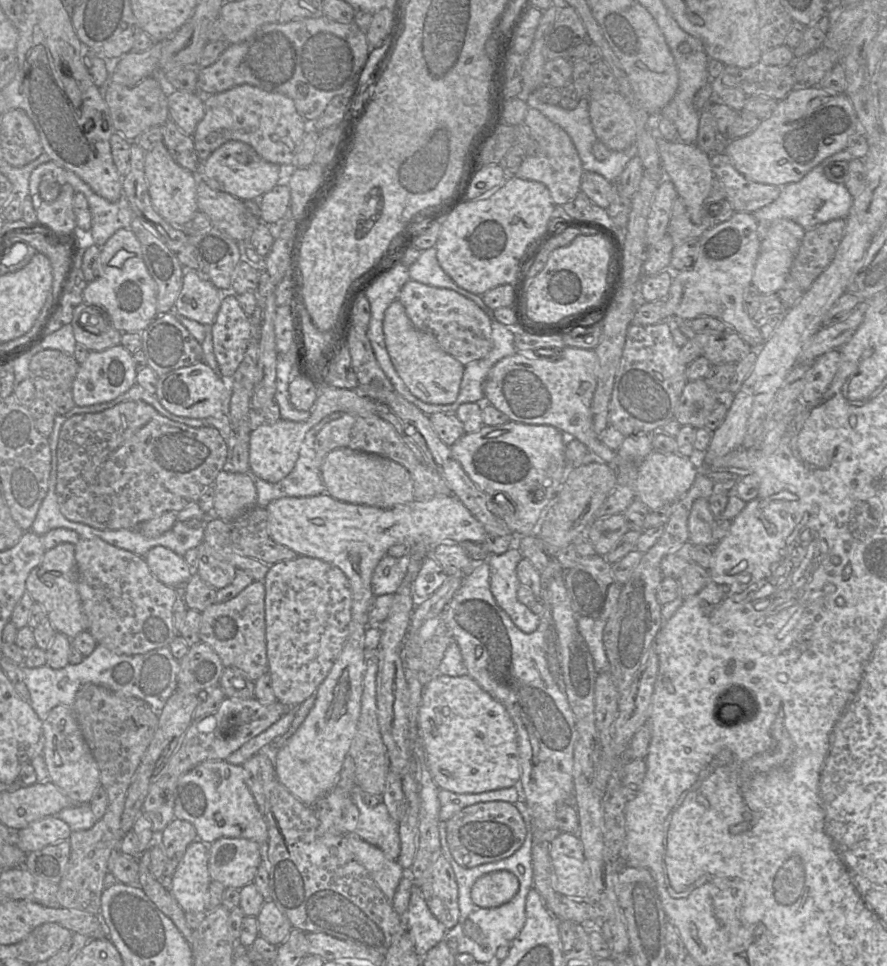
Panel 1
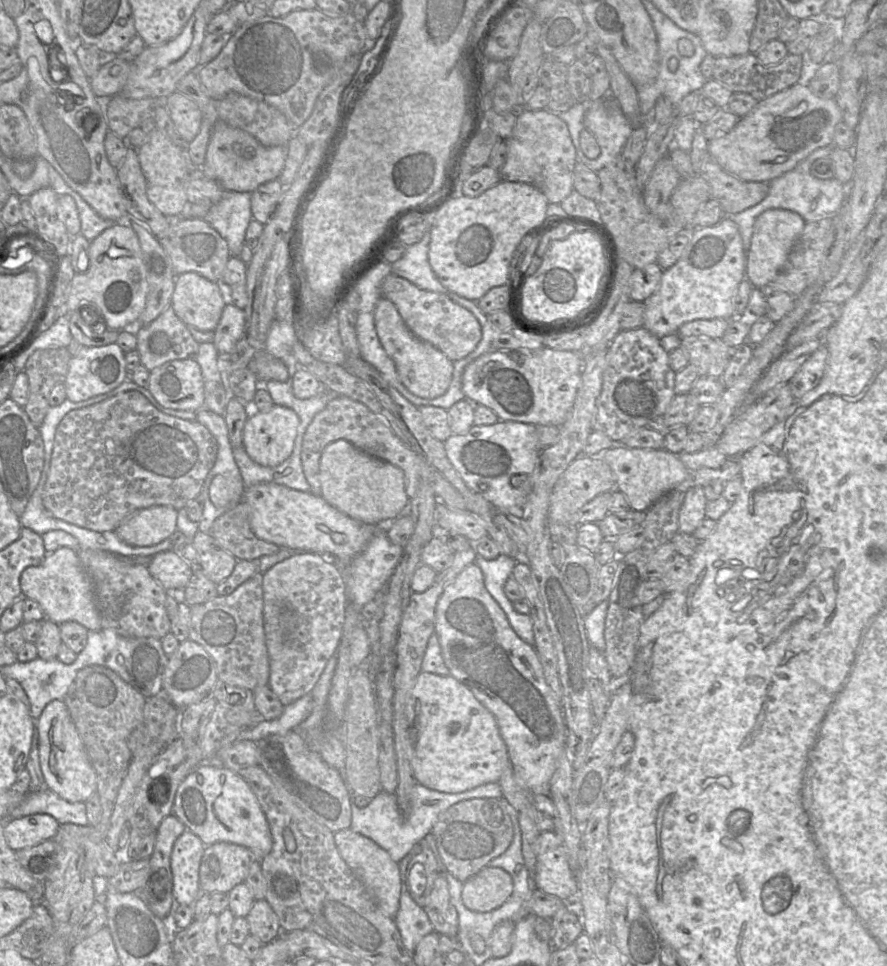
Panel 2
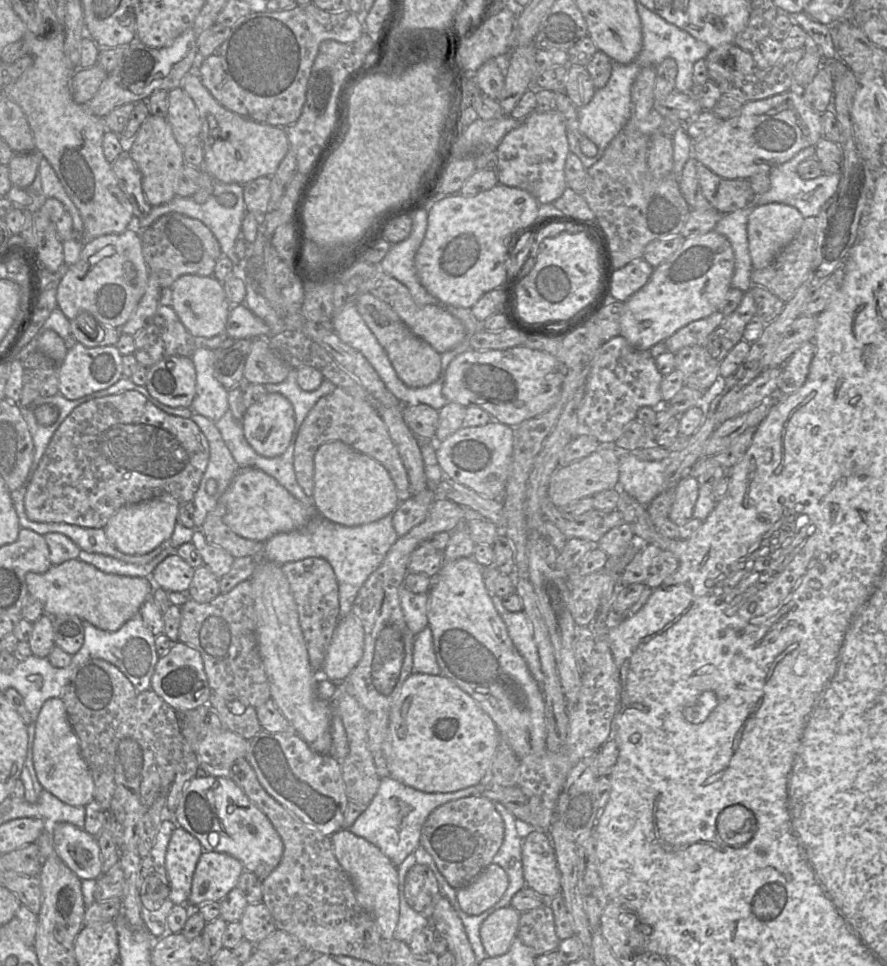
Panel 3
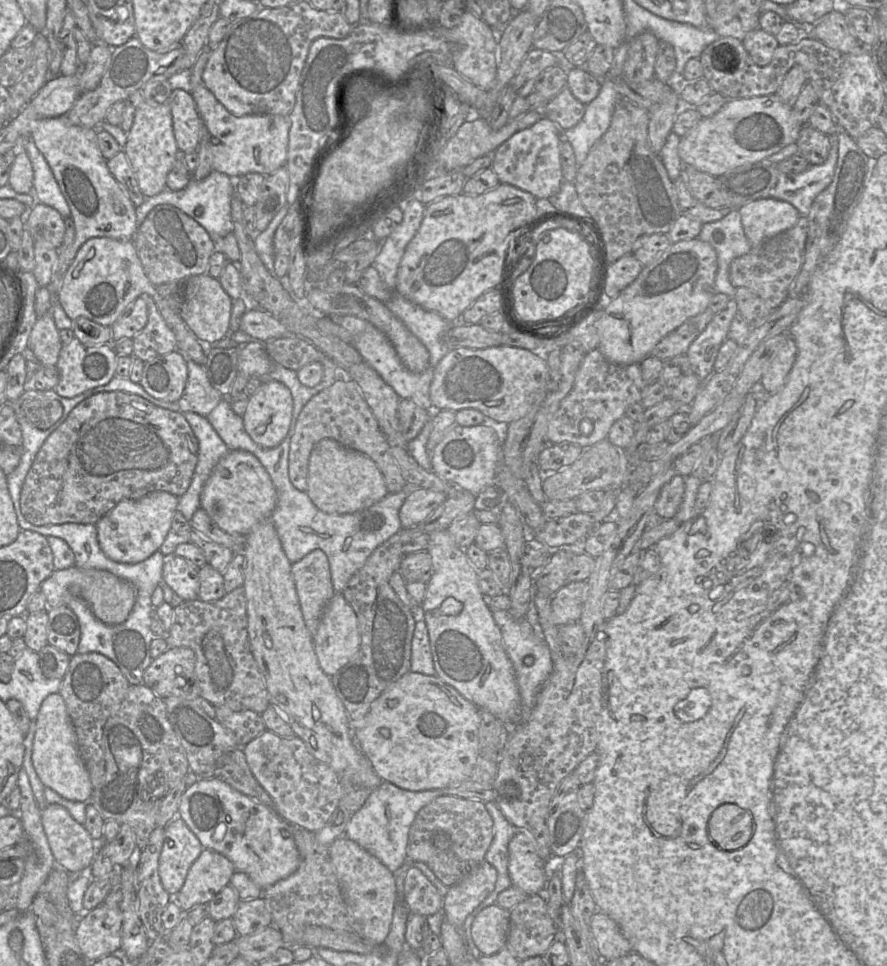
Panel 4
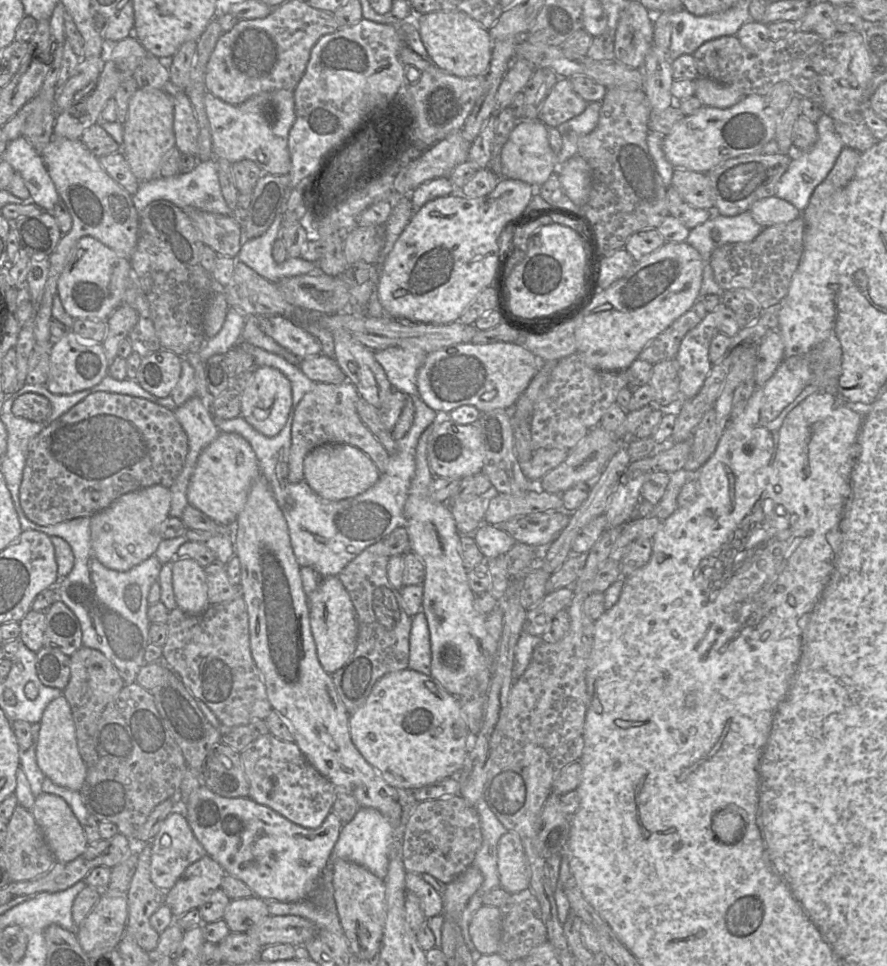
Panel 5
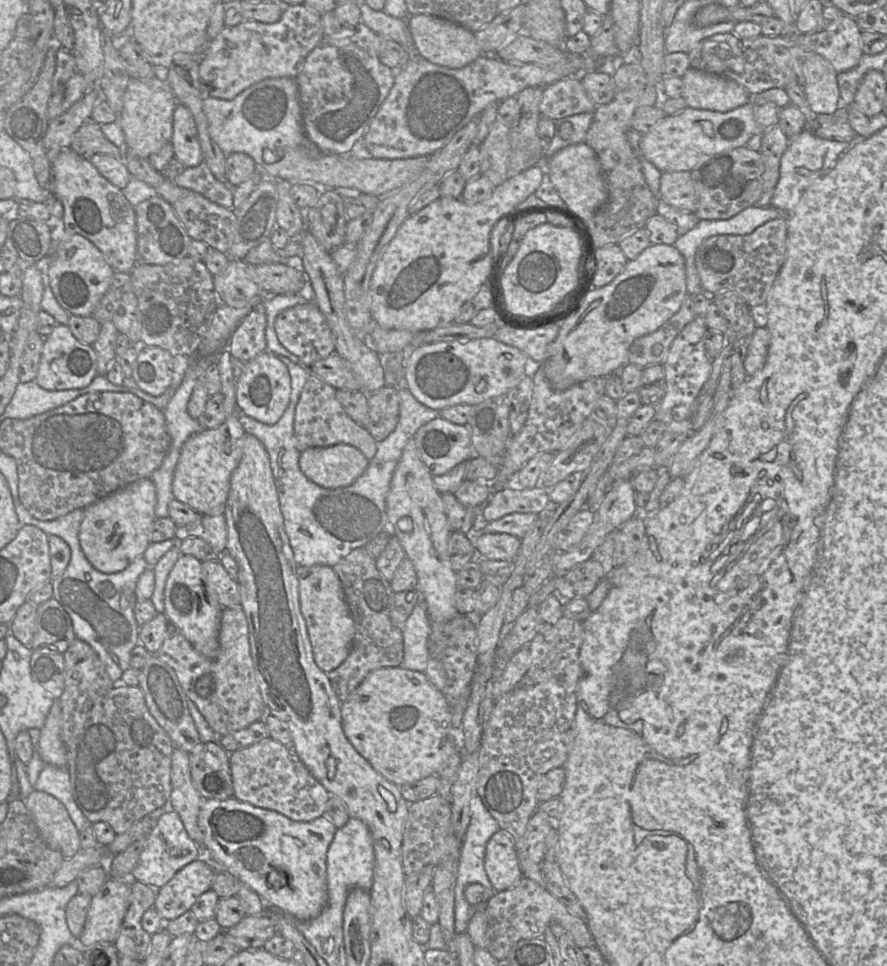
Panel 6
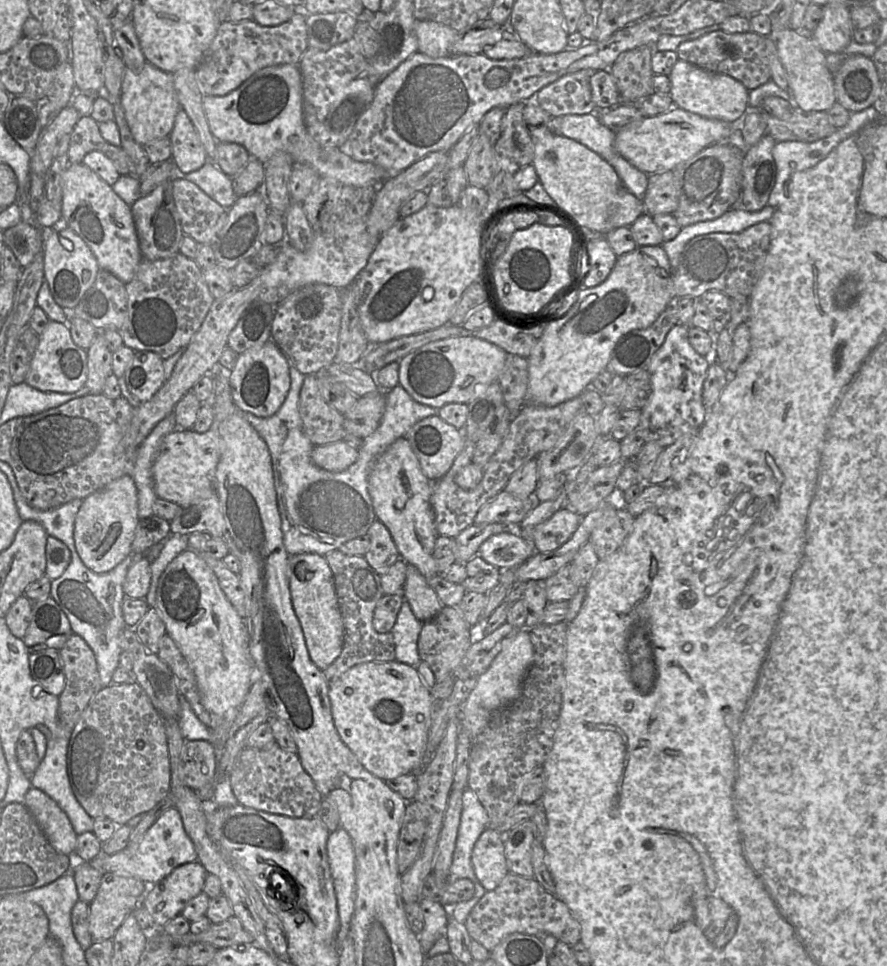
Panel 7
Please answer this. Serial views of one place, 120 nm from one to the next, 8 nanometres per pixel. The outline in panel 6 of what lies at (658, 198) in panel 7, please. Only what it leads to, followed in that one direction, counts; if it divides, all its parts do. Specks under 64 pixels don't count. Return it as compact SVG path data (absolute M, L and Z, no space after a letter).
M690 171L663 172L659 199L680 211L694 213L698 197Z

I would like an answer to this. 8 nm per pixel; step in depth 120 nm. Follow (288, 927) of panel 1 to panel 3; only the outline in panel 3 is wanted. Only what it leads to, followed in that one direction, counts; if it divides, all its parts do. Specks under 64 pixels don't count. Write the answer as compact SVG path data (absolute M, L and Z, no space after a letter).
M263 902L248 904L240 919L244 939L256 945L276 930L274 920Z

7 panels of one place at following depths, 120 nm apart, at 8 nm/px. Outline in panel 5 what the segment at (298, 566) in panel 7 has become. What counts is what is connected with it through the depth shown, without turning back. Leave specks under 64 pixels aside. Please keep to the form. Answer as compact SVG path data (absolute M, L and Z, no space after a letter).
M338 576L323 577L323 580L307 596L310 628L315 641L317 657L322 668L329 674L341 668L356 649L358 636L357 613Z

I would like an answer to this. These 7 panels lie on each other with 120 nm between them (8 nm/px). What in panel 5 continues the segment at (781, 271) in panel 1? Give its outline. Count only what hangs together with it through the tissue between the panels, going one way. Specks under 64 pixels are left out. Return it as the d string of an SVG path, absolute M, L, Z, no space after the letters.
M775 195L756 201L749 211L754 220L763 228L790 222L802 213L792 203Z

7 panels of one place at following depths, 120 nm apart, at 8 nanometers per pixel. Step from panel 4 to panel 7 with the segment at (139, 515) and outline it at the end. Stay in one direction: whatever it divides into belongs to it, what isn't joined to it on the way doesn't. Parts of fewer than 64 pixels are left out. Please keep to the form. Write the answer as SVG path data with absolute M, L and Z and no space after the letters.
M130 475L110 482L83 499L74 523L74 543L85 566L95 573L105 573L132 554L131 545L139 520L138 491Z

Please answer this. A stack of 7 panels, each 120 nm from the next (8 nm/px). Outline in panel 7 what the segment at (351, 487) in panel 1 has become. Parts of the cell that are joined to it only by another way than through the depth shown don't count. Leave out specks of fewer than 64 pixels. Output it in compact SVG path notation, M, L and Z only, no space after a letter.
M345 441L314 446L311 452L312 462L319 468L330 472L342 472L358 458L358 449Z

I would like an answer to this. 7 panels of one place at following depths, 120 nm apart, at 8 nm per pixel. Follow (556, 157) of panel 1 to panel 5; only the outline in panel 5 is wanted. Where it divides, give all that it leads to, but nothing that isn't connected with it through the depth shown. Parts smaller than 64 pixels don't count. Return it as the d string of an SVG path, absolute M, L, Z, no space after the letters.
M539 119L519 121L501 151L501 177L540 187L557 169L556 154L549 144L548 127Z

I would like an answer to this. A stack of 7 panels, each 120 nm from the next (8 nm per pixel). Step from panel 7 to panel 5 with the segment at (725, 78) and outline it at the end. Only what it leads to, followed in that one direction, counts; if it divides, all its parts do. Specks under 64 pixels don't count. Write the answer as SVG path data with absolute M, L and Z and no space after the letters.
M699 76L694 81L694 96L705 107L725 109L734 106L745 97L739 89L718 83L709 78Z

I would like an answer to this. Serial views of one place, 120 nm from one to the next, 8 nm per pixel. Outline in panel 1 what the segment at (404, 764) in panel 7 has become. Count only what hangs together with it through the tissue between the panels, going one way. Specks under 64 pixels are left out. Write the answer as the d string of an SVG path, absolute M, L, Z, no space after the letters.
M435 675L423 685L418 732L425 748L428 769L438 788L459 794L481 793L519 783L521 773L515 725L505 707L469 675Z

